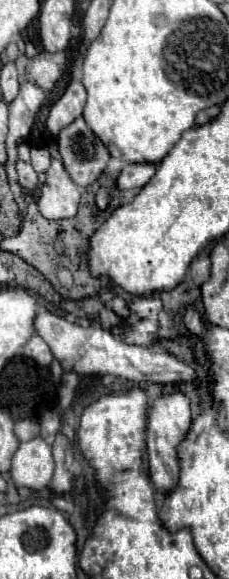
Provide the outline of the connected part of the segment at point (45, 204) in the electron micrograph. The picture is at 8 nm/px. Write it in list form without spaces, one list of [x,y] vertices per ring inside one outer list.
[[[59,159],[51,161],[47,169],[47,181],[41,187],[39,211],[45,219],[67,219],[75,217],[79,205],[79,187],[73,183]]]

